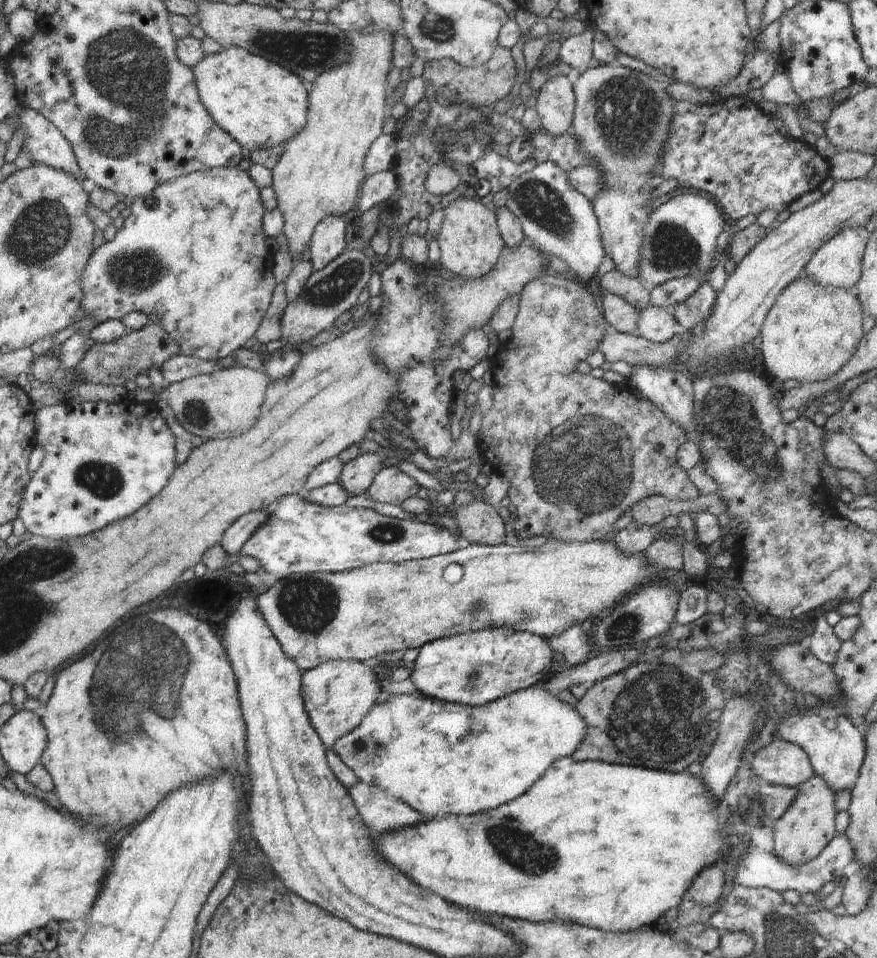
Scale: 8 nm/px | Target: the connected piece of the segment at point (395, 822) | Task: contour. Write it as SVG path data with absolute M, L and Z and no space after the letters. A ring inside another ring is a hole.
M358 780L348 788L348 792L364 824L376 834L408 828L422 820L420 812L414 812L406 802L402 804L398 798L386 794L374 784Z

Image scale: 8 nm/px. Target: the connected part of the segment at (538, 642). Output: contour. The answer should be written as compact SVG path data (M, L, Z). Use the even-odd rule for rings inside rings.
M493 627L485 630L452 634L428 642L419 649L412 668L412 683L419 692L429 698L460 704L460 690L471 690L469 676L474 668L481 672L477 678L480 688L464 698L464 705L480 706L493 702L516 691L543 685L551 668L553 651L549 640L530 632L512 628Z

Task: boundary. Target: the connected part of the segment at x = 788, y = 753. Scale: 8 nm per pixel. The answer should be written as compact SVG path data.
M777 737L754 753L750 770L763 783L784 788L796 788L815 774L800 746Z

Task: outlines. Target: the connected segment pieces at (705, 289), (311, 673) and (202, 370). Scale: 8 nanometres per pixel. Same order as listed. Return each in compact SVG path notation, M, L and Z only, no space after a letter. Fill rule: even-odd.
M704 282L692 296L667 311L684 328L696 329L698 326L702 326L702 322L712 314L712 308L716 304L716 294L717 292L712 289L712 286Z
M337 659L324 662L302 671L301 678L304 709L325 748L333 748L338 738L360 726L383 691L374 670L359 661Z
M187 355L172 356L170 360L162 363L160 373L165 384L182 382L192 376L212 374L222 370L217 361L206 361Z

